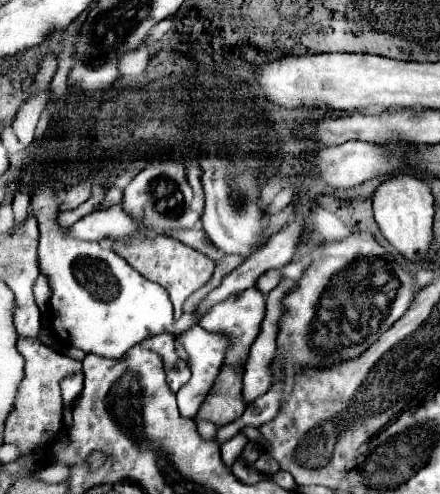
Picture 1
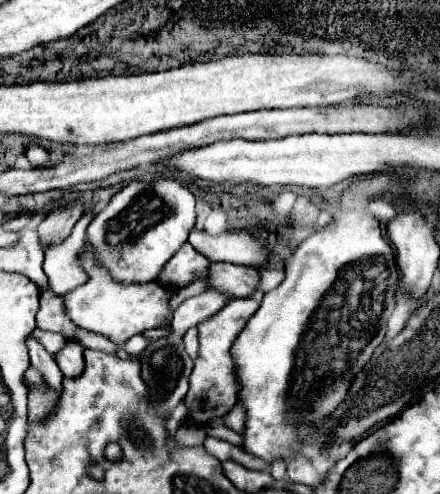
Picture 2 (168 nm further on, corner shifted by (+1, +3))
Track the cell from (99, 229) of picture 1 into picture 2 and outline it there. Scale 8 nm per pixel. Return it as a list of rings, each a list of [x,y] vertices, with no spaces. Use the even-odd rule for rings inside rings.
[[[27,337],[25,345],[29,349],[31,365],[41,371],[41,375],[45,377],[45,381],[47,381],[49,387],[53,387],[57,393],[61,393],[61,387],[63,387],[61,381],[63,381],[63,377],[61,377],[61,371],[57,369],[57,363],[55,363],[53,355],[49,355],[41,343],[33,343],[33,337]]]

